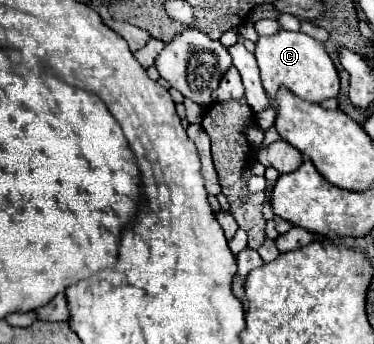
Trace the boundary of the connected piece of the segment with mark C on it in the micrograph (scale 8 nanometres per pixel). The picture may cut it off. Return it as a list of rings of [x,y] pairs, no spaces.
[[[278,31],[270,37],[260,37],[256,43],[256,59],[260,67],[260,77],[266,93],[272,97],[280,85],[288,87],[294,95],[310,101],[320,103],[324,99],[336,97],[340,91],[340,77],[338,71],[326,53],[322,41],[302,33],[302,31]]]

